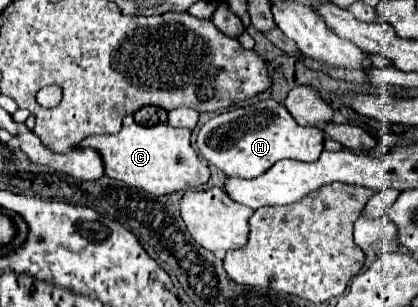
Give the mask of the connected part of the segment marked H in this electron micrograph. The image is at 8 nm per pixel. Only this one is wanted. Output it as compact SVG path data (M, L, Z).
M263 99L253 105L223 111L211 117L199 131L197 147L201 155L215 167L219 167L227 177L253 179L271 169L281 159L313 161L323 153L325 135L317 127L301 127L295 123L293 115L285 111L275 99Z

